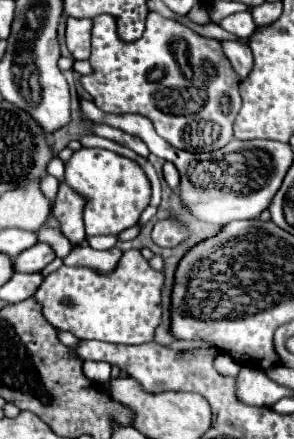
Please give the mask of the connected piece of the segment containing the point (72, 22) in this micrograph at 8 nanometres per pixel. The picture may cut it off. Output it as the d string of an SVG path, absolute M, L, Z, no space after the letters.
M68 19L66 25L66 45L74 59L90 57L90 37L92 37L92 21L90 19Z

